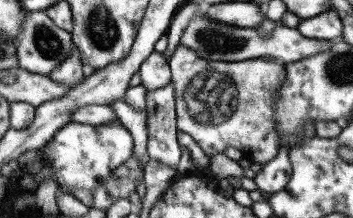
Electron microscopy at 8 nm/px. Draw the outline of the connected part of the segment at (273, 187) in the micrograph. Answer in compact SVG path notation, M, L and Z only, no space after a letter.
M285 145L279 147L277 155L267 164L261 164L261 171L253 177L253 183L263 193L275 193L281 191L292 173L288 159L289 149Z

